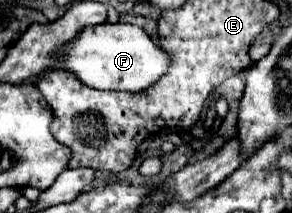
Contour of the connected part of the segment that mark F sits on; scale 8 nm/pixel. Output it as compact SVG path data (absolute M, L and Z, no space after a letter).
M102 23L86 27L80 37L66 45L64 59L56 69L72 71L84 85L108 91L142 91L154 85L168 69L172 57L152 43L150 35L130 23Z

